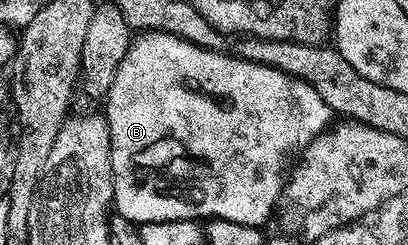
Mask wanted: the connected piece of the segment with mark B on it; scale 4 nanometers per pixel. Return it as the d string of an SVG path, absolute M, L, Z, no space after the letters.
M143 31L141 34L135 35L130 41L130 49L124 54L124 60L118 64L116 70L116 78L114 79L114 86L109 93L106 108L104 107L104 115L106 121L109 122L110 132L110 157L112 158L112 174L114 184L114 203L113 207L116 209L117 215L123 216L126 220L131 221L137 225L147 224L148 222L168 222L169 220L197 220L199 222L209 222L215 220L227 220L228 222L244 222L253 228L265 225L265 220L275 215L278 206L278 196L282 193L282 186L284 183L284 173L287 171L288 163L286 159L289 158L290 152L297 153L299 150L308 147L317 136L331 123L332 113L330 107L324 102L324 98L320 98L320 94L316 94L316 90L312 90L312 86L308 86L308 82L297 80L294 76L281 72L280 70L268 66L267 64L257 64L251 60L242 59L241 55L234 54L234 56L225 56L222 50L215 50L213 48L201 48L192 42L182 40L178 36L173 36L167 32L148 32Z

